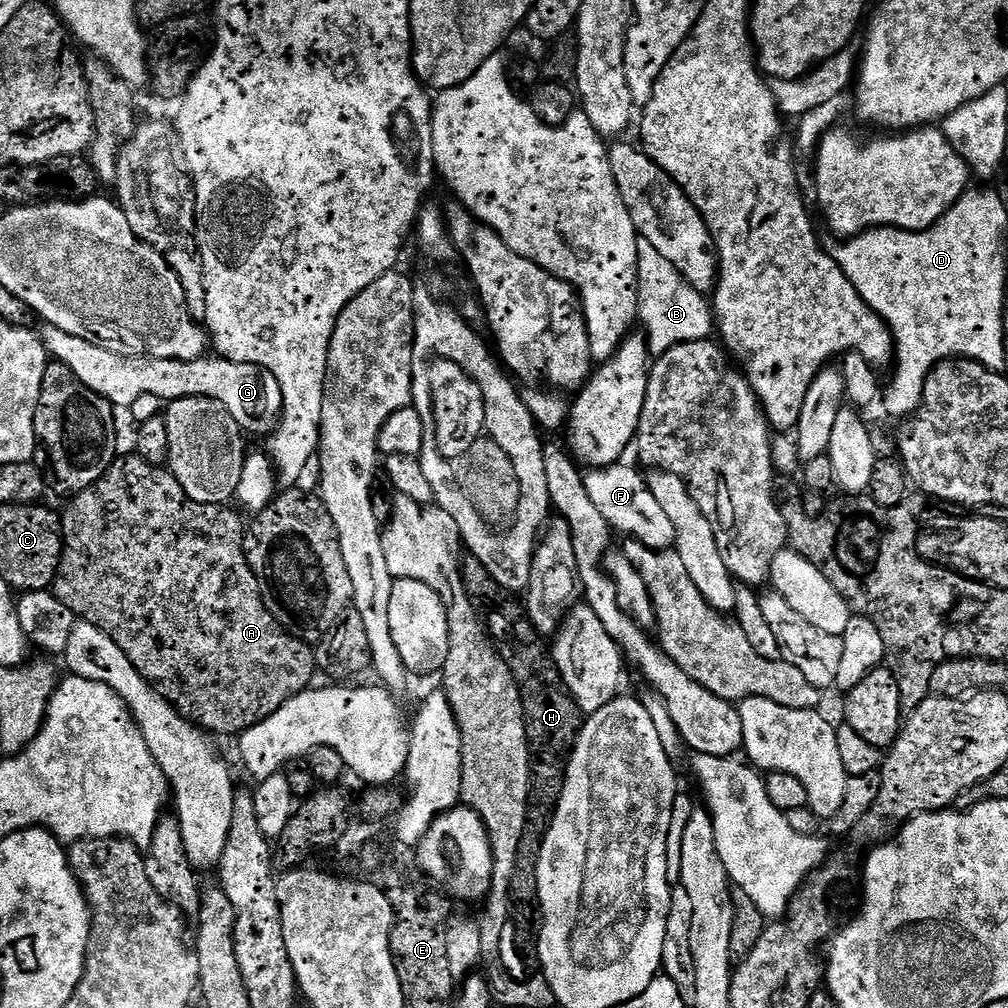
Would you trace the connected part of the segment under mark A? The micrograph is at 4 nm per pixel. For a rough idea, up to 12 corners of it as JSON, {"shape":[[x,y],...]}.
{"shape":[[121,455],[51,593],[205,733],[308,691],[239,511]]}

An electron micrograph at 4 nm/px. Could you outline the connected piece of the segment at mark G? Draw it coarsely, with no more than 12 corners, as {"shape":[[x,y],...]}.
{"shape":[[44,324],[49,357],[117,409],[142,394],[222,402],[263,438],[278,378],[223,358],[123,356]]}

